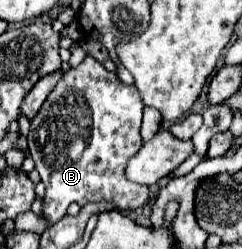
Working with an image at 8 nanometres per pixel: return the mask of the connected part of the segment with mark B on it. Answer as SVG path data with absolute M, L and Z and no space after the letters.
M86 58L78 68L64 72L60 84L42 104L40 112L30 124L30 156L36 162L36 170L46 186L44 196L44 218L52 224L60 220L72 202L84 206L88 202L110 202L116 210L136 210L148 200L148 186L136 184L126 178L126 164L142 148L140 122L142 122L142 100L134 86L124 86L114 72L108 72L98 60Z

